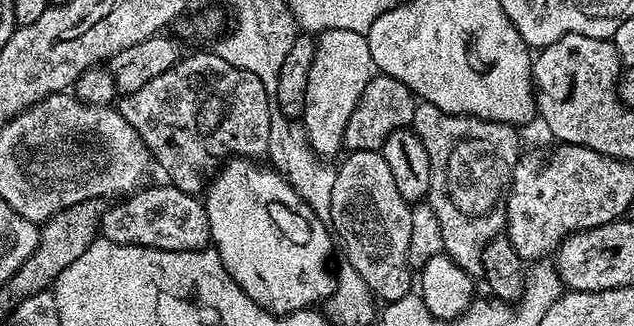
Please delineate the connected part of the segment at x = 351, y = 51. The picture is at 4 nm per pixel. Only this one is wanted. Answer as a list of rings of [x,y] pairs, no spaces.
[[[329,29],[316,38],[315,59],[307,75],[305,88],[305,112],[303,114],[303,132],[310,149],[322,159],[333,159],[337,152],[342,152],[345,140],[343,131],[363,87],[375,75],[375,66],[371,59],[371,47],[368,36],[355,31]]]

